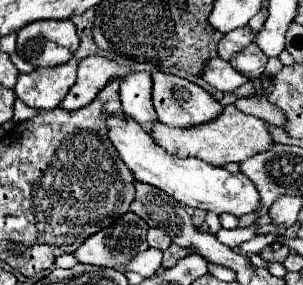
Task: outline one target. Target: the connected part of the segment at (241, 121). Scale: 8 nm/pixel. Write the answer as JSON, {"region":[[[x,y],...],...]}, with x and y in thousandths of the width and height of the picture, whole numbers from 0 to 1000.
{"region":[[[769,365],[743,372],[736,393],[716,414],[703,414],[696,428],[677,428],[657,442],[564,449],[564,442],[545,442],[538,428],[505,428],[498,470],[505,470],[512,498],[525,498],[564,540],[644,547],[703,582],[736,582],[749,568],[795,568],[809,554],[828,554],[828,540],[881,526],[881,512],[901,505],[881,449],[875,449],[875,428],[842,407],[802,400]]]}

